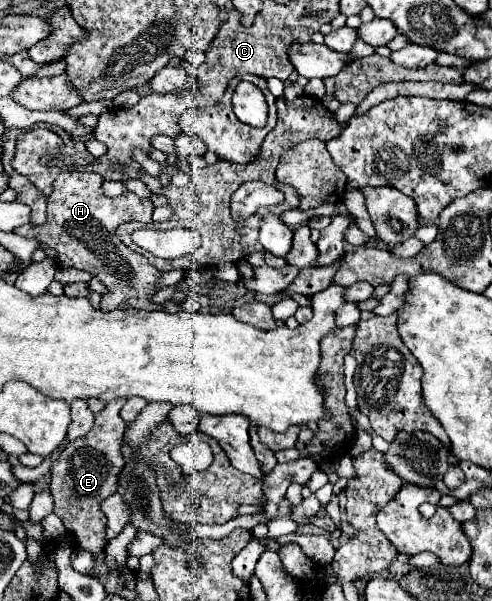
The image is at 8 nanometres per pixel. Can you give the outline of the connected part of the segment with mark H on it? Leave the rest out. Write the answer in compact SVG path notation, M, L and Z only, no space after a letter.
M80 170L60 172L58 178L52 184L52 194L48 196L48 218L46 218L46 222L40 224L40 226L24 224L24 226L20 226L16 230L16 234L24 236L24 238L34 238L42 246L52 248L56 252L58 268L76 268L76 270L84 270L84 272L90 272L92 276L96 276L108 290L108 292L102 294L102 302L100 302L100 308L104 312L124 310L124 308L164 310L166 302L152 302L152 296L160 290L158 280L160 280L162 272L156 266L152 266L142 254L136 254L128 246L124 246L120 242L120 238L116 236L116 228L120 224L124 224L124 222L130 222L130 220L150 222L154 206L152 206L152 202L148 198L140 198L140 196L136 196L132 192L124 192L118 198L108 198L102 192L102 182L104 182L104 178L100 174L96 174L96 172L80 172Z

